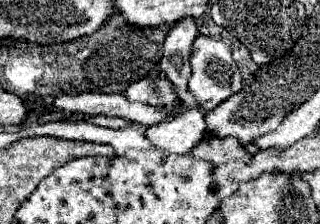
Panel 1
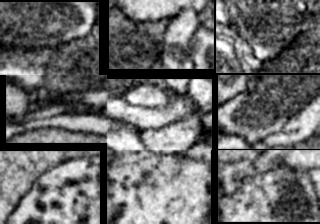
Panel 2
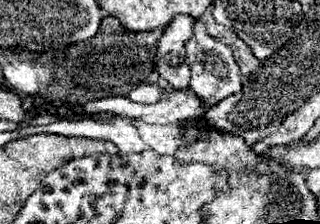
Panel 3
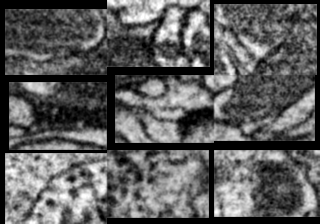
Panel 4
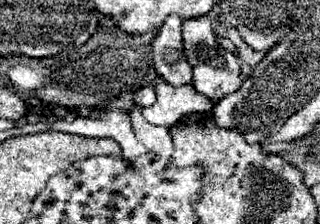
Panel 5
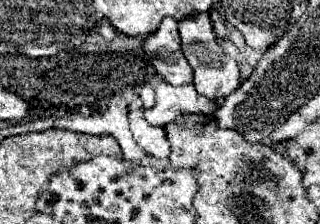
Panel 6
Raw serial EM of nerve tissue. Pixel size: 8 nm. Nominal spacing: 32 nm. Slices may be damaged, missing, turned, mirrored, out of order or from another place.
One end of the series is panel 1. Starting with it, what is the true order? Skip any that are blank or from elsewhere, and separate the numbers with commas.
1, 2, 3, 4, 5, 6

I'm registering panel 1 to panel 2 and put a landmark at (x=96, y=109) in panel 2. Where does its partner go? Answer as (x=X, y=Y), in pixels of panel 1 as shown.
(x=91, y=116)

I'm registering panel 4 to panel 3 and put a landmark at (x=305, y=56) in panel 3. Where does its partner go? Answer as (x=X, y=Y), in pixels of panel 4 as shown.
(x=303, y=60)

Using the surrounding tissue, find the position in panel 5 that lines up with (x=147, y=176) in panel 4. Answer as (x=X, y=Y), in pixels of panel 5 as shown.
(x=151, y=182)

